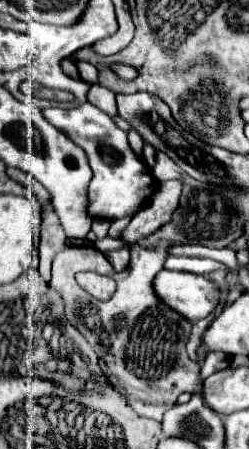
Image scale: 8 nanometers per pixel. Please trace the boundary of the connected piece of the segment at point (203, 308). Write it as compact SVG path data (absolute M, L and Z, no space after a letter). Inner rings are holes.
M161 270L153 280L153 290L163 304L189 322L209 316L219 302L215 282L191 272Z

